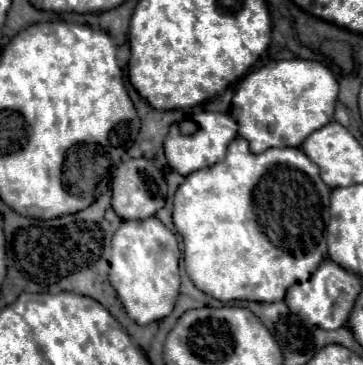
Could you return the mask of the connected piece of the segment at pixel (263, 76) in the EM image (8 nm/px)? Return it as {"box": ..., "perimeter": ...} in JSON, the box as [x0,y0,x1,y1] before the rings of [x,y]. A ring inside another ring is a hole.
{"box":[230,59,338,153],"perimeter":[[[306,59],[276,61],[242,79],[230,115],[238,123],[240,137],[250,143],[252,153],[264,153],[270,147],[300,147],[310,133],[332,119],[336,97],[338,81],[322,63]]]}

